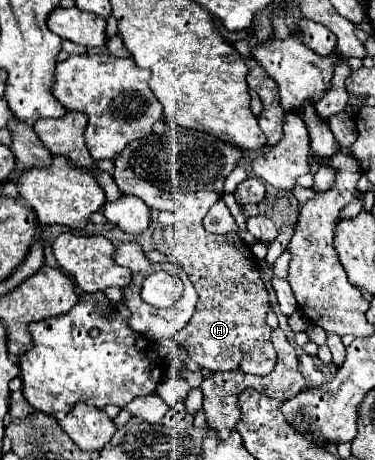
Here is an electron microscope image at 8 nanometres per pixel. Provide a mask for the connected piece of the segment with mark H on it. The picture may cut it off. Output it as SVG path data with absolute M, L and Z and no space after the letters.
M168 127L162 135L138 139L114 159L114 181L122 193L140 197L150 209L172 211L176 215L176 243L171 256L194 283L200 301L188 325L176 333L174 341L184 345L190 359L210 371L240 369L252 375L266 375L274 369L276 351L270 341L266 313L270 309L268 291L260 277L258 261L242 243L238 233L212 235L202 227L202 219L212 205L212 183L206 175L230 175L244 155L238 149L184 127Z

